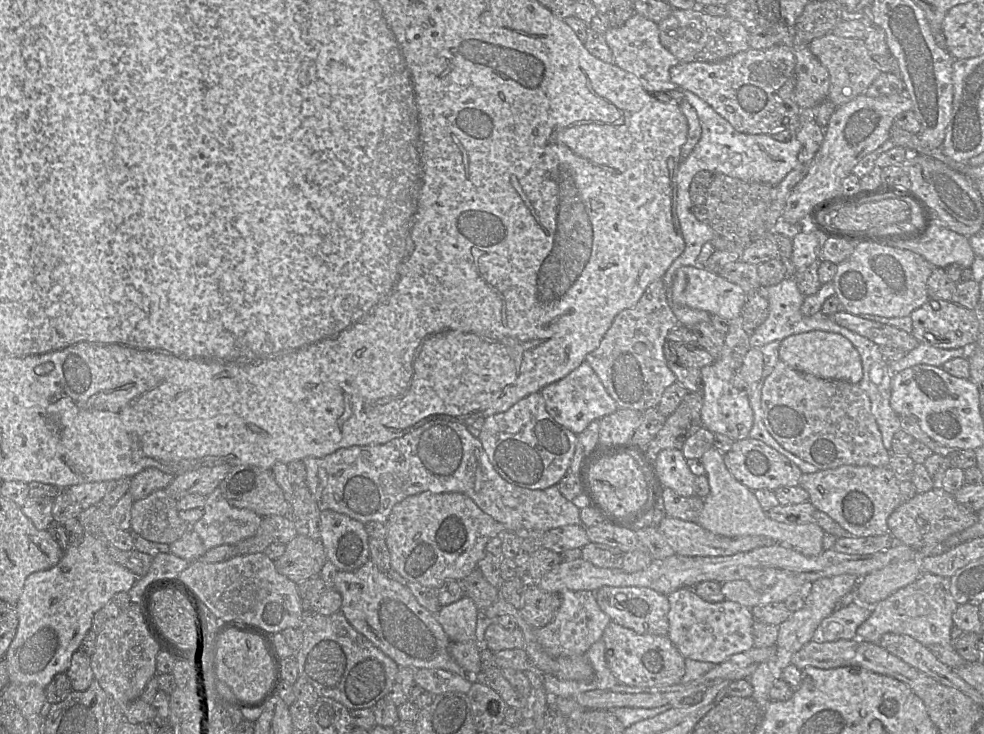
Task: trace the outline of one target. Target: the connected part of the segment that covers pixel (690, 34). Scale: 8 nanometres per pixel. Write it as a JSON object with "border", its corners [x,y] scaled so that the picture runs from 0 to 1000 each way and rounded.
{"border":[[[713,11],[702,14],[684,12],[682,19],[669,31],[672,60],[680,68],[691,86],[728,84],[758,69],[762,44],[742,22],[724,22]]]}

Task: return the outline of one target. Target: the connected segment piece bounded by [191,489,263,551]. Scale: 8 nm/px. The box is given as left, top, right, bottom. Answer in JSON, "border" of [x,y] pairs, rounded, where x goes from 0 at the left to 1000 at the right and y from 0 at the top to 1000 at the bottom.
{"border":[[[217,666],[209,677],[206,703],[194,717],[194,721],[202,729],[208,751],[211,751],[228,741],[239,743],[258,730],[264,718],[266,706],[255,695],[235,689],[227,677],[225,669]]]}

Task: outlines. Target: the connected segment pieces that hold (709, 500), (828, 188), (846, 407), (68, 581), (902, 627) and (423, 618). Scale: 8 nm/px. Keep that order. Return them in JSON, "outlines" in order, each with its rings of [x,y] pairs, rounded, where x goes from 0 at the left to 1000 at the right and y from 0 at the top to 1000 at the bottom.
{"outlines":[[[[723,609],[713,620],[712,629],[722,663],[720,676],[714,680],[714,693],[708,707],[708,713],[715,721],[741,733],[775,730],[788,741],[802,745],[818,757],[830,757],[836,751],[837,722],[830,713],[802,714],[782,706],[766,670],[746,651],[737,634],[735,617],[727,609]]],[[[920,125],[889,134],[875,128],[851,146],[837,174],[837,191],[825,218],[820,238],[807,253],[800,270],[795,290],[795,305],[815,307],[826,279],[855,263],[858,243],[866,236],[866,230],[876,215],[903,191],[910,161],[924,150],[927,150],[927,139]]],[[[792,490],[776,519],[773,554],[777,582],[785,595],[797,612],[827,634],[831,640],[847,639],[855,634],[903,636],[905,616],[897,606],[883,541],[872,522],[831,515],[807,504]]],[[[87,729],[79,743],[71,743],[65,749],[61,764],[51,775],[30,782],[23,805],[15,823],[18,853],[4,895],[11,932],[36,932],[47,936],[54,922],[66,917],[75,888],[89,864],[97,837],[112,820],[121,807],[130,807],[138,792],[138,785],[114,763],[110,743],[102,729]]],[[[938,779],[931,792],[912,804],[885,828],[885,837],[870,860],[869,869],[892,877],[900,862],[923,865],[941,881],[966,880],[968,835],[975,824],[965,807],[965,787]]],[[[374,763],[359,778],[343,778],[339,802],[347,811],[346,834],[356,851],[407,910],[450,911],[474,920],[456,890],[457,872],[442,837],[428,826],[418,805]]]]}

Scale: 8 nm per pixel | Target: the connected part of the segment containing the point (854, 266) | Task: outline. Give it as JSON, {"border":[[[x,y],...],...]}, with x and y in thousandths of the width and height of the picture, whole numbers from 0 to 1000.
{"border":[[[885,330],[870,332],[867,345],[851,361],[847,379],[849,402],[858,422],[867,429],[886,428],[900,433],[925,431],[944,406],[942,383],[948,361],[925,341]]]}

